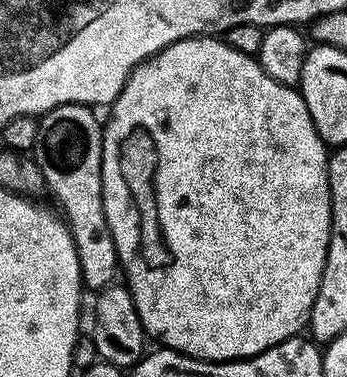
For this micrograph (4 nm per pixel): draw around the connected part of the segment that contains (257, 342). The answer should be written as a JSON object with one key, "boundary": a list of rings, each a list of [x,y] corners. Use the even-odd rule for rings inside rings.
{"boundary":[[[199,35],[197,37],[175,39],[165,49],[147,57],[145,61],[135,64],[134,68],[129,70],[126,85],[122,88],[122,94],[112,103],[111,109],[114,110],[110,113],[110,122],[108,120],[105,122],[102,134],[102,198],[104,199],[104,211],[106,212],[106,222],[116,243],[118,264],[124,277],[126,273],[125,284],[136,303],[136,311],[140,315],[142,327],[147,334],[153,340],[155,337],[159,341],[157,343],[159,346],[175,349],[177,353],[183,353],[185,357],[193,357],[195,361],[241,361],[247,357],[255,357],[257,353],[263,353],[266,349],[270,349],[273,345],[278,345],[290,337],[299,336],[307,328],[310,312],[322,282],[322,272],[326,266],[326,256],[330,246],[331,222],[328,146],[316,131],[316,127],[312,123],[312,115],[308,115],[308,107],[304,103],[301,92],[297,88],[282,85],[276,79],[269,77],[255,58],[236,51],[231,45],[226,44],[225,40],[214,35]]]}

